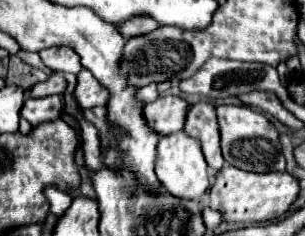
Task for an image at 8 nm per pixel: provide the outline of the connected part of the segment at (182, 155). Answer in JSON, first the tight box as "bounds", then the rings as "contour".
{"bounds":[155,131,209,199],"contour":[[[183,131],[159,139],[155,173],[161,185],[165,187],[165,191],[181,199],[199,199],[209,187],[209,173],[207,173],[205,157],[201,153],[201,145],[193,137],[187,137]]]}

